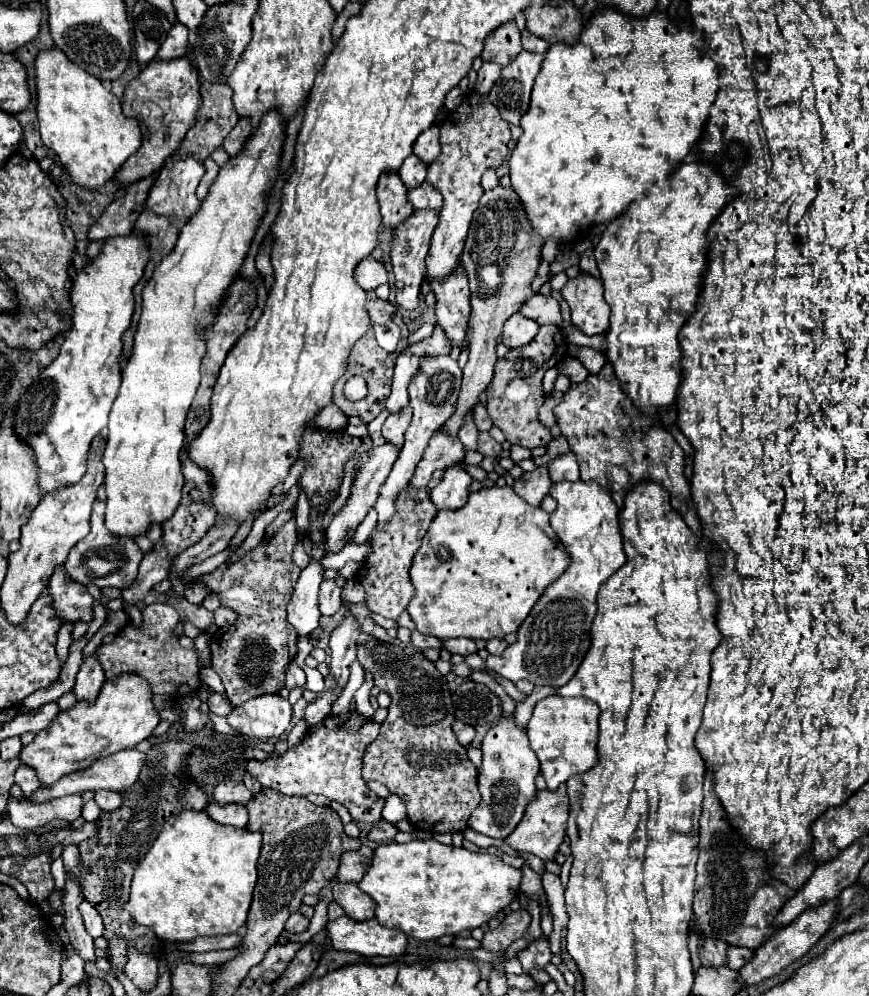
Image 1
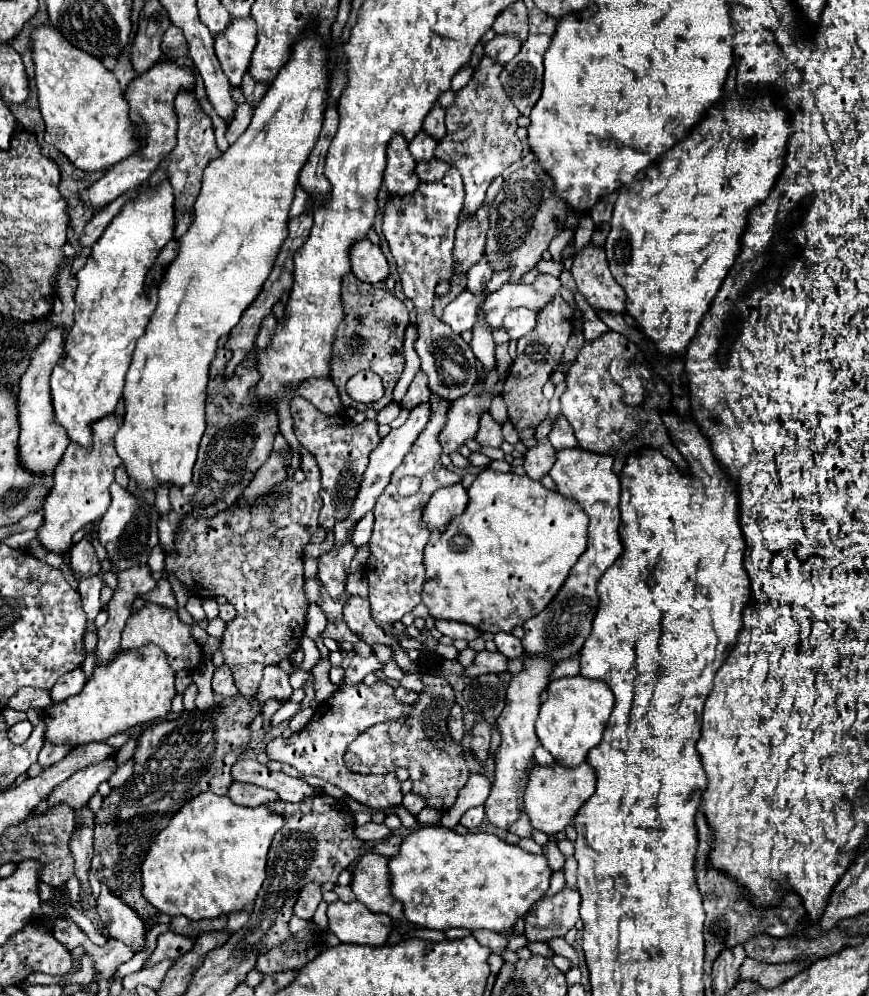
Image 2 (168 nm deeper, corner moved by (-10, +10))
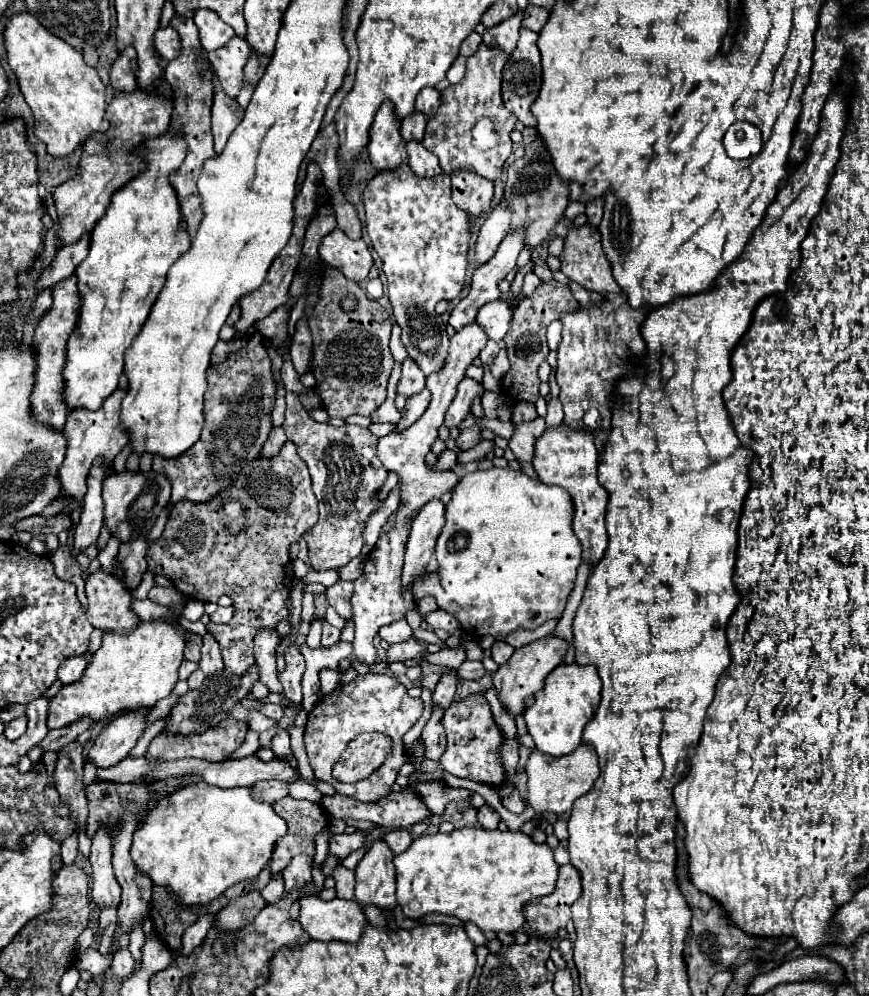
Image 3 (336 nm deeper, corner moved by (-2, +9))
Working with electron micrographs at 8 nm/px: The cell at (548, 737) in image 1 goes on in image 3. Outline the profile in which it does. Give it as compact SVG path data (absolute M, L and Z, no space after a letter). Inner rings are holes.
M561 663L555 667L547 679L545 687L537 691L535 703L525 709L525 721L529 735L535 741L535 747L547 755L561 757L567 755L569 751L575 751L581 743L583 729L591 721L595 709L599 707L601 701L601 679L597 675L597 667L593 665L565 665Z

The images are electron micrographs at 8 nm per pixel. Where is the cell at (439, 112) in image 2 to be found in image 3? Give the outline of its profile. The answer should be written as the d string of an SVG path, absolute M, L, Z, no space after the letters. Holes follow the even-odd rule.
M425 87L417 95L415 109L421 113L427 113L427 115L435 115L435 111L439 109L439 97L441 97L441 93L435 87Z

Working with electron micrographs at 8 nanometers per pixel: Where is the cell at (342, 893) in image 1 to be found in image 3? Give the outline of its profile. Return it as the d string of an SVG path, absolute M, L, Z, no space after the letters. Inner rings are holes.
M381 839L375 841L355 869L355 901L373 903L379 909L393 911L395 901L395 865L393 851Z

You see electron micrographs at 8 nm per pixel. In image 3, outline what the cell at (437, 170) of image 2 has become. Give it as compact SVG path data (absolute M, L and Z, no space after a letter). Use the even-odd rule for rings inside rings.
M419 141L407 143L407 155L409 167L417 177L435 177L443 173L439 167L439 159L435 159L435 155L431 155L431 151L427 151Z

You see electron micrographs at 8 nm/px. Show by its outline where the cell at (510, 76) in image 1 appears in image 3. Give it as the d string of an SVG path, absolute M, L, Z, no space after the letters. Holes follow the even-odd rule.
M521 29L521 37L517 41L515 51L511 53L509 61L505 63L503 69L503 103L505 107L525 125L525 127L535 127L537 119L531 113L531 105L535 103L539 89L543 83L543 73L541 73L541 55L537 49L537 33L531 29Z

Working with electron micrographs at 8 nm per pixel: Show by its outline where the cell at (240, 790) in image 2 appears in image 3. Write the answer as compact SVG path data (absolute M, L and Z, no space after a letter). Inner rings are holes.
M263 781L263 783L253 785L251 791L257 799L267 801L267 803L275 803L289 793L289 787L287 787L287 781Z

